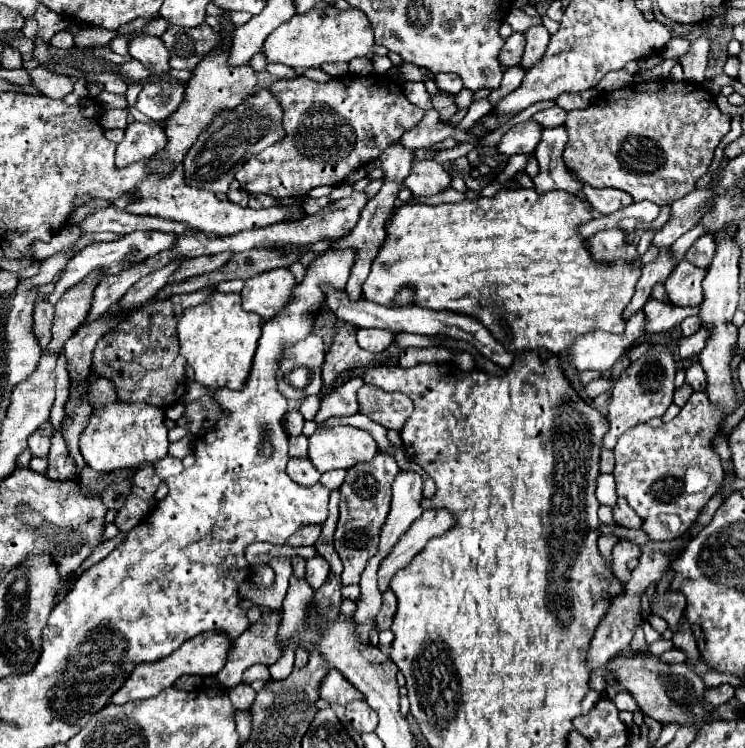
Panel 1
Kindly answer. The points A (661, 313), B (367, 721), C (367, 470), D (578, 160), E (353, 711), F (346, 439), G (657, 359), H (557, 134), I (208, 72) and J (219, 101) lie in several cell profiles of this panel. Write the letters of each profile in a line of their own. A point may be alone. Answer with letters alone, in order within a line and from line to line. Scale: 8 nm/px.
A
B E
C
D
F
G
H
I J

